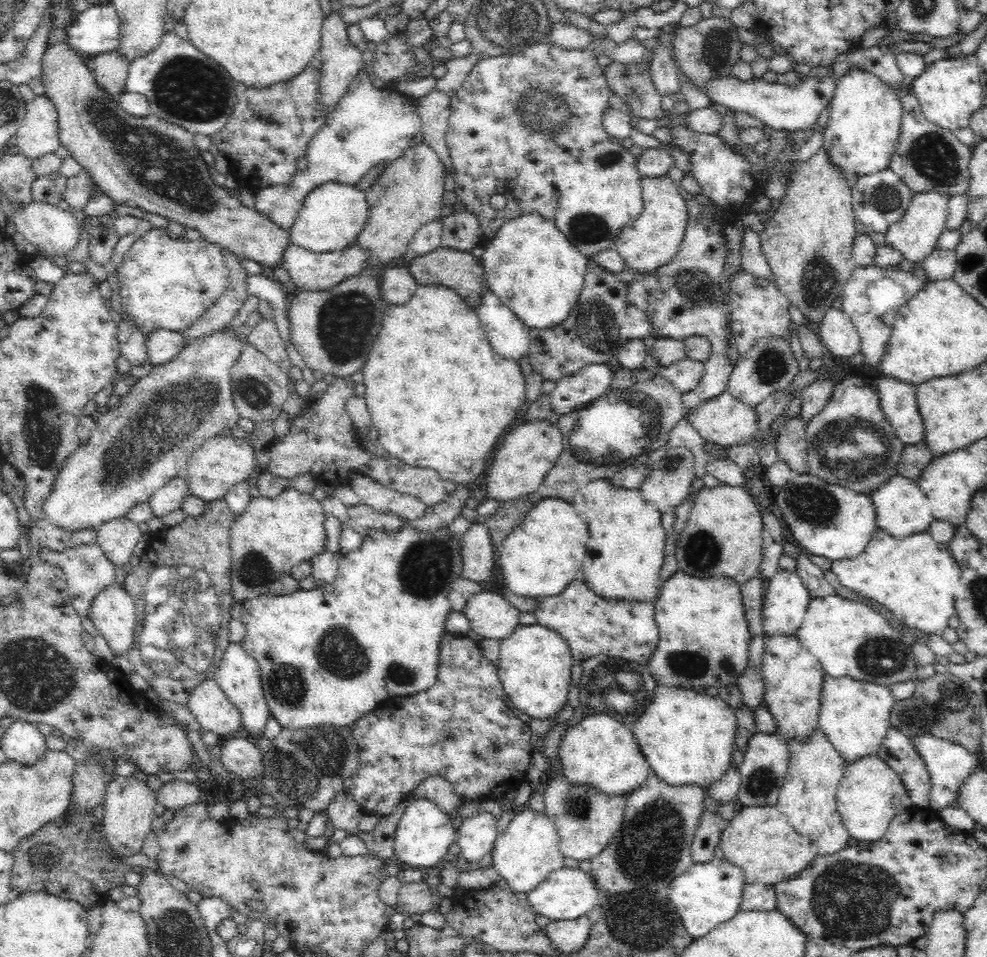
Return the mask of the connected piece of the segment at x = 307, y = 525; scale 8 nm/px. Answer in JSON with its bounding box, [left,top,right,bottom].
[230,486,326,603]

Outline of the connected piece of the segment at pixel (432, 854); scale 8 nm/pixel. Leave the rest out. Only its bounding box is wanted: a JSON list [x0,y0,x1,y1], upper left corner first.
[394,799,458,869]

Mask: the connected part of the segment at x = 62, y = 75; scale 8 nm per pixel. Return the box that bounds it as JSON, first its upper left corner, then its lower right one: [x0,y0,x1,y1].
[39,4,292,268]

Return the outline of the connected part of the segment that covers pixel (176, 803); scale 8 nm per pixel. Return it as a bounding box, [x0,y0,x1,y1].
[157,781,200,810]

